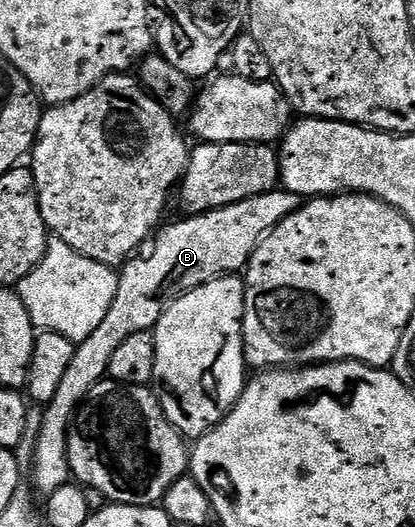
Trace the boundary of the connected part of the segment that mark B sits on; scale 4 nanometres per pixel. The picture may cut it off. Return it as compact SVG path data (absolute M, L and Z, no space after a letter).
M274 189L226 207L216 207L214 211L193 213L185 217L189 219L181 219L178 223L166 222L156 234L146 239L137 248L132 257L125 260L119 271L115 301L111 301L111 309L107 309L107 317L103 317L99 329L95 329L91 337L76 344L75 357L71 357L71 366L67 369L67 374L63 376L63 382L60 383L55 397L51 397L51 401L44 404L40 412L41 424L37 430L37 440L33 446L31 460L33 483L37 486L38 496L41 494L41 497L47 497L55 493L55 489L70 482L69 427L73 423L73 414L87 397L87 393L91 393L91 389L95 389L95 385L108 376L111 357L115 354L115 349L119 349L119 345L123 345L123 341L127 341L127 337L132 337L134 333L152 331L170 305L187 292L194 291L199 285L210 283L213 279L219 279L222 275L244 272L249 266L249 258L253 256L261 240L272 231L275 225L279 225L279 221L283 221L288 215L300 209L302 202L302 196L284 189Z

